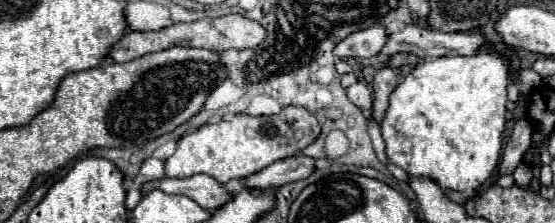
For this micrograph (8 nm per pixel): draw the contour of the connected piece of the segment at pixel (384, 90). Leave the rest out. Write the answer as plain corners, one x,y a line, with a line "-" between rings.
383,66
373,78
373,120
381,124
389,108
389,96
397,88
397,72
389,66

